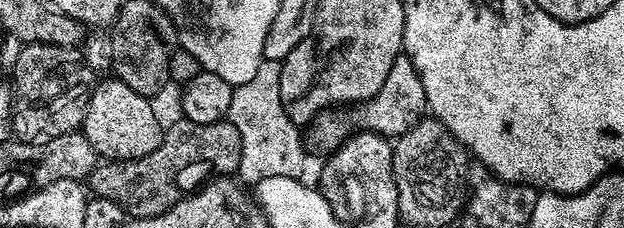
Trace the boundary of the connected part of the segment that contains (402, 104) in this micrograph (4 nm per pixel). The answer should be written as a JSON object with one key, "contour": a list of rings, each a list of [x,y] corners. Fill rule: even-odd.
{"contour":[[[405,54],[398,56],[396,62],[392,62],[392,70],[388,70],[388,78],[384,78],[384,86],[380,86],[380,90],[376,90],[376,94],[370,100],[361,101],[349,109],[351,128],[342,121],[342,116],[338,112],[341,111],[323,110],[310,121],[304,132],[304,144],[307,149],[315,148],[316,151],[322,152],[321,154],[335,152],[338,145],[351,135],[352,129],[375,132],[387,138],[404,135],[428,112],[424,86],[420,82],[420,74],[416,74],[416,66],[412,66]]]}

